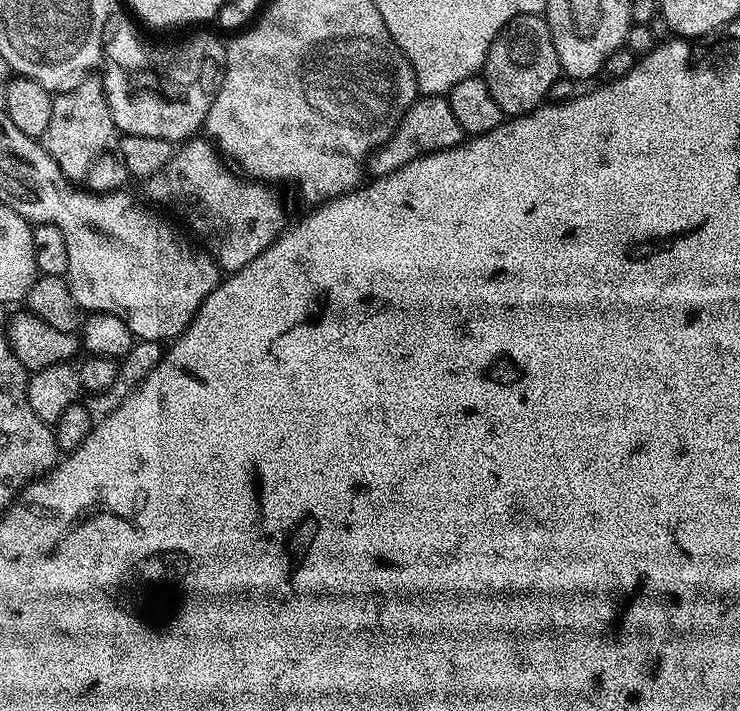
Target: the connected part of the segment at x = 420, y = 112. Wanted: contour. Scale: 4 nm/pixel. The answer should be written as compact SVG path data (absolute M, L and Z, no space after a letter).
M421 95L416 103L410 106L410 110L396 128L395 134L372 154L371 173L375 177L388 176L394 170L419 159L420 156L428 156L431 152L453 148L464 143L465 139L466 134L458 124L458 118L454 116L454 110L450 110L447 99L444 96Z

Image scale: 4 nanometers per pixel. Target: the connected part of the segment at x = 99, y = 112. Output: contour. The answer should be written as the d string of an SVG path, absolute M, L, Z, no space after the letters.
M89 75L74 90L53 95L53 110L51 111L50 126L46 130L43 143L48 152L58 164L65 180L69 182L87 181L88 171L94 162L109 151L108 143L117 135L118 129L112 117L110 96L104 93L104 84L96 77Z

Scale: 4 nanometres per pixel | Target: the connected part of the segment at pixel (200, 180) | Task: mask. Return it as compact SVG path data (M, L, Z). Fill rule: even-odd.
M200 139L181 143L172 160L166 162L158 174L143 181L143 195L153 205L165 204L173 208L204 239L202 244L208 255L225 273L231 274L254 262L258 254L275 242L286 226L284 212L279 202L264 189L267 187L244 178L238 180L216 158L218 154L213 145Z

